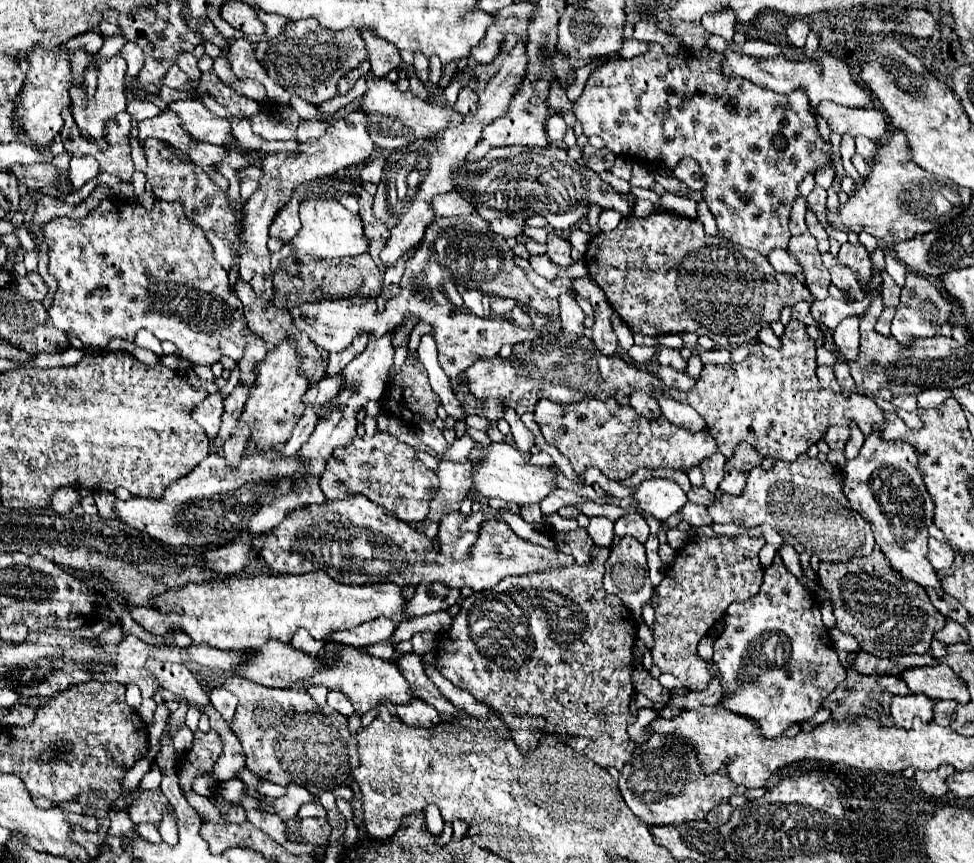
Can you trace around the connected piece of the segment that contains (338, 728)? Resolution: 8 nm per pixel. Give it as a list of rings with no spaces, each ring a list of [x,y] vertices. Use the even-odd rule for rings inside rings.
[[[238,674],[226,678],[224,688],[238,698],[230,730],[242,742],[246,766],[256,776],[280,786],[296,782],[312,794],[320,794],[342,786],[346,776],[358,766],[356,738],[348,730],[346,716],[328,706],[318,706],[306,690],[258,686]]]

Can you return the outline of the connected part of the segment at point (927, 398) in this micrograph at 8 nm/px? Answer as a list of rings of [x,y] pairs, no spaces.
[[[924,390],[922,394],[918,394],[918,408],[936,408],[940,406],[946,398],[952,396],[952,390]]]

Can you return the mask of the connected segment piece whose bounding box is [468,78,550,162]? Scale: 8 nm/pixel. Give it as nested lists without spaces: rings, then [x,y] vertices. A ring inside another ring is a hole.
[[[526,78],[522,84],[522,90],[518,90],[518,94],[512,98],[510,108],[506,112],[506,116],[494,120],[490,126],[484,128],[482,138],[478,140],[476,148],[468,154],[470,162],[476,162],[480,158],[484,158],[484,154],[490,148],[496,146],[514,146],[514,144],[522,144],[522,146],[546,146],[548,138],[546,138],[546,120],[550,118],[550,106],[548,106],[548,98],[544,92],[536,90],[534,84]]]

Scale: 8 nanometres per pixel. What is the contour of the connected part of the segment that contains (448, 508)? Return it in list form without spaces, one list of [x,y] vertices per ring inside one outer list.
[[[440,462],[436,476],[440,478],[440,488],[430,502],[428,518],[434,520],[438,516],[456,512],[472,488],[472,466],[456,464],[456,462]]]

